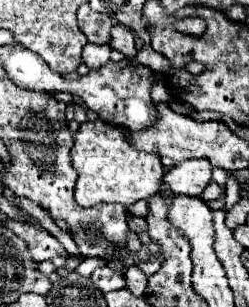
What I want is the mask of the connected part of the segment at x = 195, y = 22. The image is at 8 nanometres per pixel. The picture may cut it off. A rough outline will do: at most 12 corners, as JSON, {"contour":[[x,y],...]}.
{"contour":[[186,17],[176,25],[182,33],[202,35],[206,23],[200,17]]}

